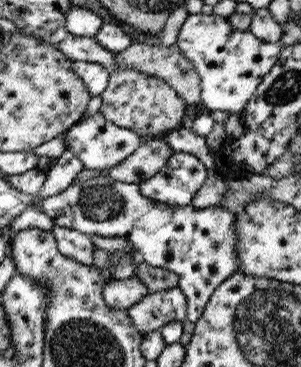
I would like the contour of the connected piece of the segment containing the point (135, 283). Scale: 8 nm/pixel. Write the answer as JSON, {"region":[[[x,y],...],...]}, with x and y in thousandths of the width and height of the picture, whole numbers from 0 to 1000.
{"region":[[[455,755],[372,763],[346,777],[339,809],[352,831],[379,842],[425,842],[488,801],[485,779]]]}

